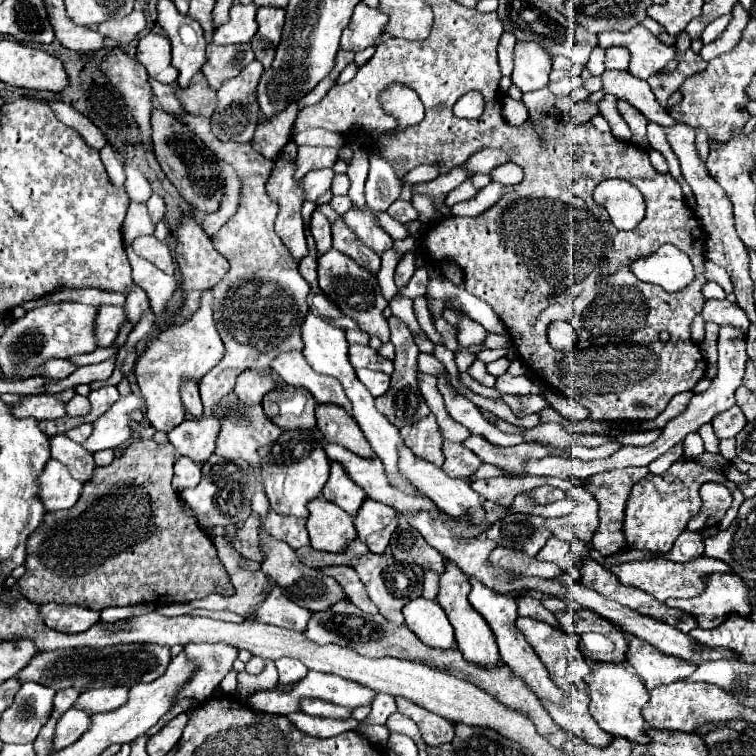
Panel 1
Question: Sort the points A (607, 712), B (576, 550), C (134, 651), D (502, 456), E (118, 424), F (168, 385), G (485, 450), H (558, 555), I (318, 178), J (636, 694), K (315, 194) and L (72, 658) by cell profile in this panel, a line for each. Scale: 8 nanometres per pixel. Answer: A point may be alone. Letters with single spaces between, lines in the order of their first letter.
A J
B H
C L
D G
E
F
I K

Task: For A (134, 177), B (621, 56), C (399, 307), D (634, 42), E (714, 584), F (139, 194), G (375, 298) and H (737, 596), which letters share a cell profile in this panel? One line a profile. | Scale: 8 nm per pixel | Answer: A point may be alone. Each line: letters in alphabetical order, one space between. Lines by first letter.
A F
B
C
D
E H
G

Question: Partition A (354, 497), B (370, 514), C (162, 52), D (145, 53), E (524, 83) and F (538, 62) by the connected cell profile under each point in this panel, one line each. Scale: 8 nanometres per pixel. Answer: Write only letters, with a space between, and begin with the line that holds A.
A
B
C D
E F

